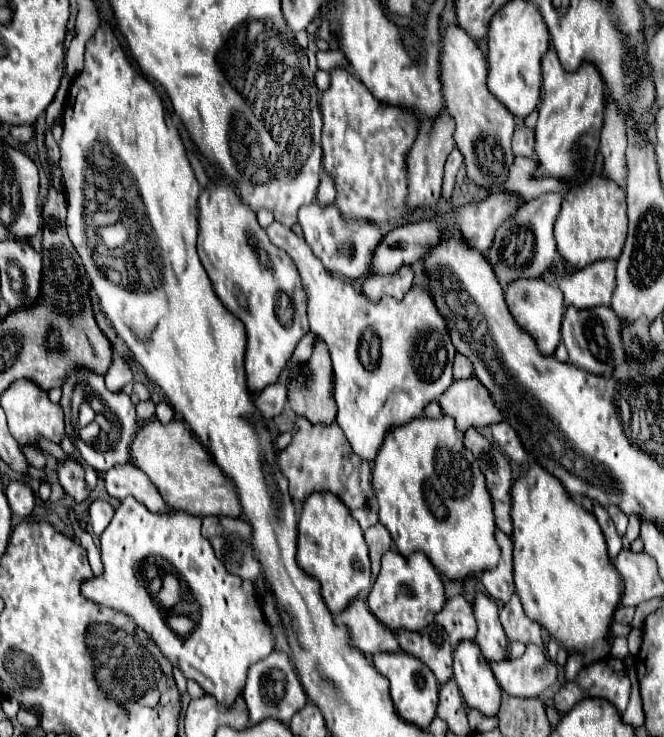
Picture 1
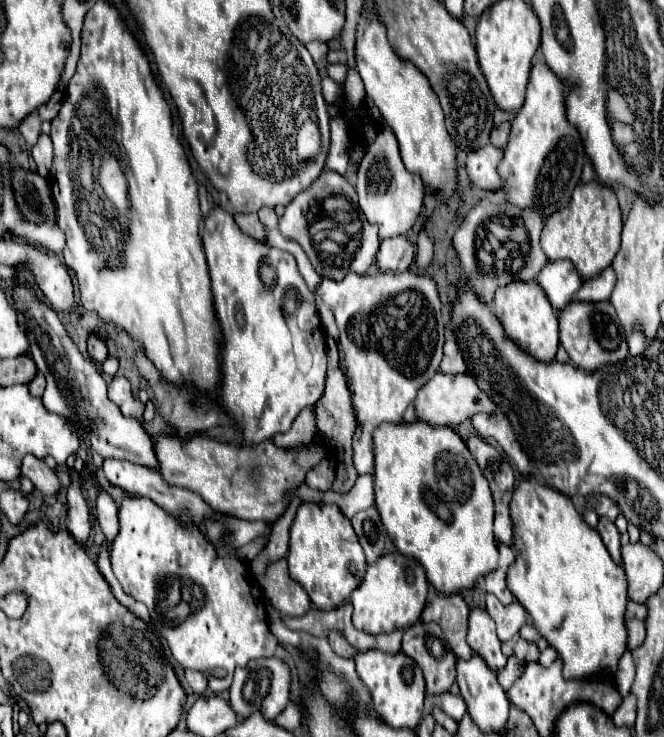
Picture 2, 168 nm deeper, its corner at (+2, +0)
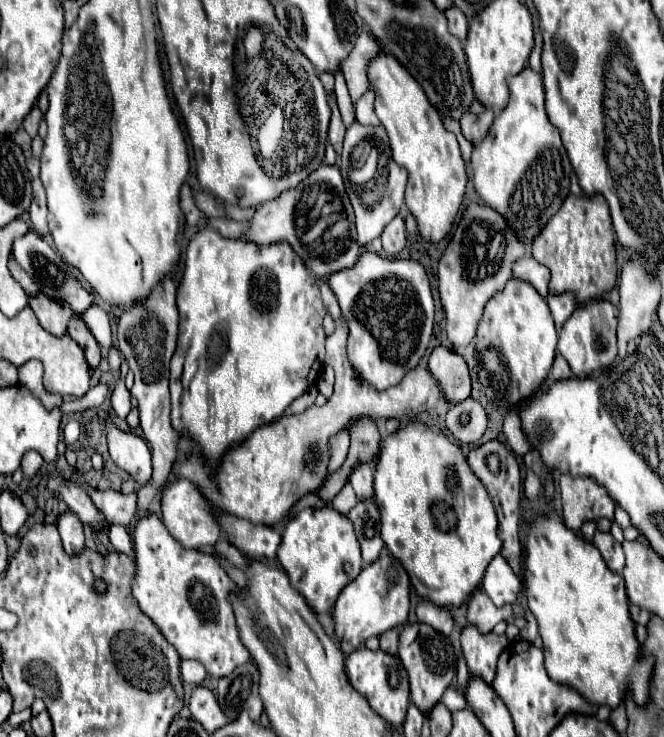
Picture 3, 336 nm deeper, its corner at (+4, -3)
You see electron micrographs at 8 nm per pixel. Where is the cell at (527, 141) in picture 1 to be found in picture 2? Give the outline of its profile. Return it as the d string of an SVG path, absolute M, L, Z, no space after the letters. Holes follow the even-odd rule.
M498 123L490 131L490 143L496 147L504 147L504 143L508 141L508 127L510 127L510 123Z

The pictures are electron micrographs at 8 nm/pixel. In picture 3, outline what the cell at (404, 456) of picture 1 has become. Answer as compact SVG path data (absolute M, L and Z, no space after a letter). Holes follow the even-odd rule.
M418 420L406 422L380 444L374 470L374 500L382 516L382 540L410 574L416 592L438 606L460 606L466 602L478 588L490 560L500 552L500 540L496 536L498 520L490 496L470 470L460 446L438 428Z

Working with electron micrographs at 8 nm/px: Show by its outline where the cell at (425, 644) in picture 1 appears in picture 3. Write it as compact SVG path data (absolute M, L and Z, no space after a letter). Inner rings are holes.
M408 624L400 632L400 646L398 656L402 664L408 670L410 676L410 690L412 690L412 702L426 714L436 702L440 702L444 690L450 686L454 674L456 674L456 660L454 660L454 648L448 642L448 638L426 624Z

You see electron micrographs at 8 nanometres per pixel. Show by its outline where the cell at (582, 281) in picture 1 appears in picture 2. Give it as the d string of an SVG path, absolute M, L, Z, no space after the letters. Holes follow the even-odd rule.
M550 261L536 275L536 283L544 289L554 309L564 309L570 297L582 287L582 279L568 261Z

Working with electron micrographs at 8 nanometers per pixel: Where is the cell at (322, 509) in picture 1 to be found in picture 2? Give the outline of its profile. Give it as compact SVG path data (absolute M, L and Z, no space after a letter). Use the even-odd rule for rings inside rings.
M302 503L290 529L288 571L308 593L316 609L336 609L360 585L366 571L362 545L350 519L334 503Z

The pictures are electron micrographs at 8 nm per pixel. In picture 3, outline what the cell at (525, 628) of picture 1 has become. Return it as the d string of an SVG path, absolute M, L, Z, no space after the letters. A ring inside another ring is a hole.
M478 588L468 602L468 622L478 626L478 630L482 634L492 632L492 628L498 622L508 622L512 618L512 606L504 606L504 608L496 608L494 602L490 602L488 594Z

